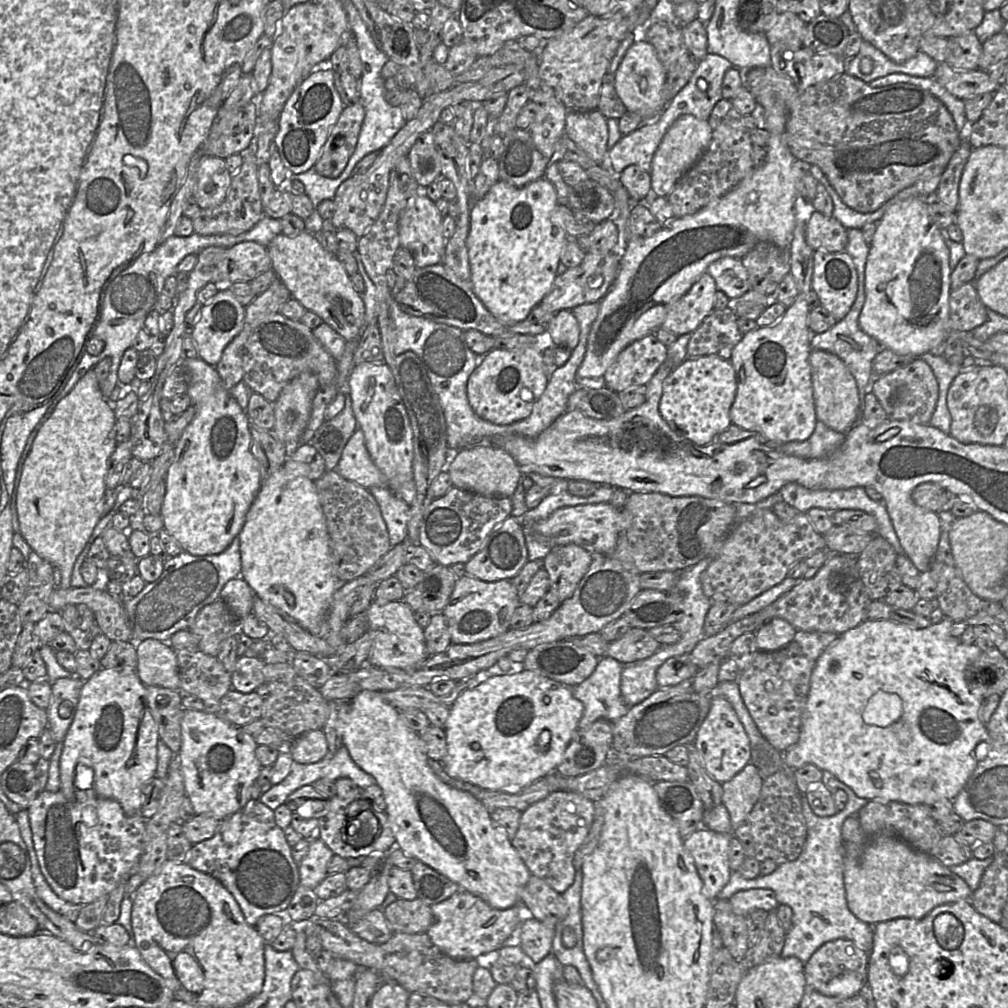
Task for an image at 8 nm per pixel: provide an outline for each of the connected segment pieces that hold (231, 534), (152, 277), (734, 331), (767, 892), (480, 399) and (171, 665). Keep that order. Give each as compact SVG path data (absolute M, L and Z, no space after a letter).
M200 357L183 358L181 362L188 375L188 389L186 393L191 400L191 406L195 408L196 414L193 420L185 428L180 439L175 444L173 461L167 471L165 478L166 493L160 516L162 517L164 523L164 529L166 529L168 533L177 540L184 551L194 556L215 555L226 550L231 544L232 540L237 535L239 535L241 529L243 528L246 515L253 504L262 484L260 469L258 461L251 451L252 437L250 432L250 423L246 411L240 407L235 398L231 395L230 391L225 388L216 368L207 364Z
M264 215L250 230L239 235L203 236L197 233L189 236L172 235L152 251L139 255L120 269L116 276L111 278L109 284L103 288L103 301L99 308L97 320L84 338L85 345L88 345L92 337L103 340L104 348L98 354L98 357L100 357L100 361L104 358L111 359L110 373L104 381L104 386L100 387L103 396L108 398L118 383L119 361L121 361L125 350L133 346L138 332L145 328L144 322L148 314L153 309L157 309L160 314L165 312L158 304L159 297L164 291L165 280L170 275L176 275L178 264L186 256L190 254L198 255L202 250L211 246L231 248L244 241L254 241L267 247L281 233L280 220Z
M732 305L714 309L692 332L687 345L687 356L697 358L716 355L729 360L733 349L744 335L738 329L737 319Z
M770 889L741 890L731 896L729 902L736 915L747 917L755 909L775 911L779 905L775 893Z
M539 348L520 350L492 349L480 357L467 382L467 397L480 418L496 425L509 425L527 418L543 395L549 378Z
M146 639L136 647L137 674L145 686L179 690L177 657L170 642Z

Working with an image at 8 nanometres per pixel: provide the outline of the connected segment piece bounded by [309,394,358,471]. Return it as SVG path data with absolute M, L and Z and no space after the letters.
M346 394L343 410L333 419L325 420L309 441L323 457L327 471L336 468L347 442L357 428L352 400L350 394Z

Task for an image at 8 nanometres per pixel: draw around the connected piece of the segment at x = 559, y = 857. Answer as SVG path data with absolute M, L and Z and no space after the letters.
M565 790L551 793L546 798L529 806L521 814L518 831L511 843L531 875L542 879L557 893L564 893L574 882L576 873L573 862L574 856L589 833L594 812L594 802L579 793Z

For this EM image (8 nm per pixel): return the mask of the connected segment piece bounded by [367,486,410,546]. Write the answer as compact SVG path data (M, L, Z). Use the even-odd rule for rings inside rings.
M372 486L367 488L378 503L386 523L390 544L397 545L408 535L410 506L387 487Z

